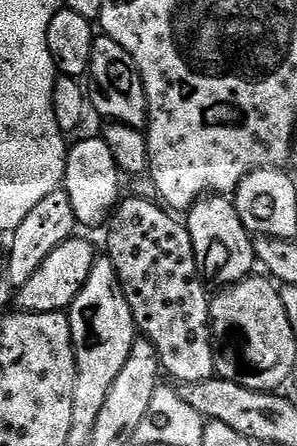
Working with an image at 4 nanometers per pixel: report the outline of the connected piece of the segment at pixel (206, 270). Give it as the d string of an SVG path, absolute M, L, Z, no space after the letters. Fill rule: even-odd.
M210 195L196 201L188 210L187 228L191 243L194 245L194 257L200 276L206 282L214 281L217 287L238 285L254 272L254 238L246 229L243 219L239 219L236 204L228 196Z

